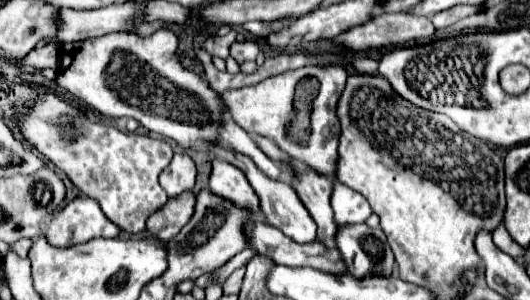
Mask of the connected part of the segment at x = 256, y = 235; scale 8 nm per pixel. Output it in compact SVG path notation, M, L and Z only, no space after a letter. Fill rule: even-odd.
M260 219L250 221L246 229L250 233L250 247L254 247L260 255L272 257L278 265L314 267L334 275L346 273L346 263L342 261L338 249L326 249L326 245L322 245L320 241L312 241L310 245L298 245Z

